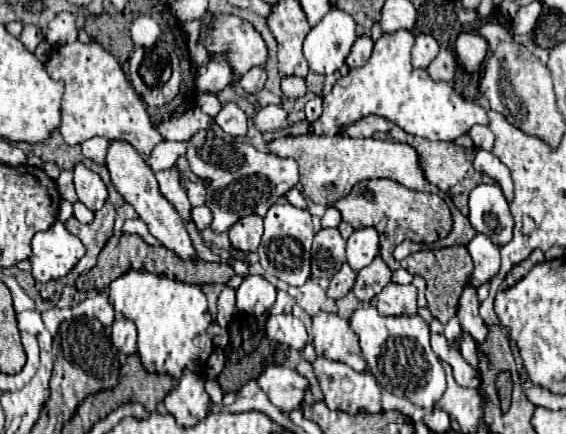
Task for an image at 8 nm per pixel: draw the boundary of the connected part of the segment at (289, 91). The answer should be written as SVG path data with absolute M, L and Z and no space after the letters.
M283 77L281 79L281 91L289 99L299 99L299 97L303 97L307 93L305 79L301 79L301 77Z

